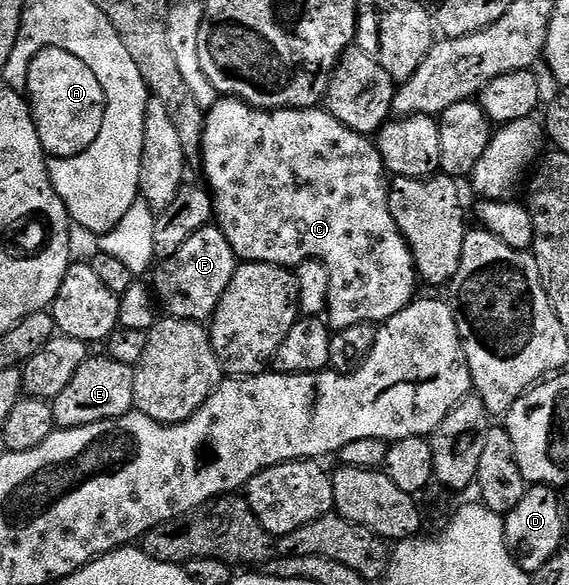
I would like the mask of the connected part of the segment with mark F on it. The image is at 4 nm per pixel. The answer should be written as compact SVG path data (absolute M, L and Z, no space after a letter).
M215 225L203 227L190 237L190 241L183 243L174 257L155 264L155 298L171 318L207 324L218 309L218 301L222 301L222 293L226 293L237 266L238 260L230 241L226 241L226 233Z

